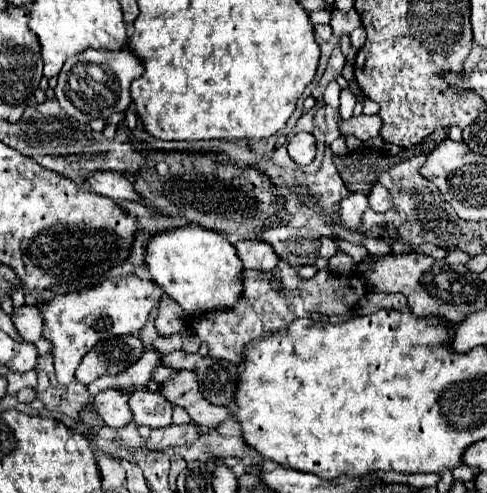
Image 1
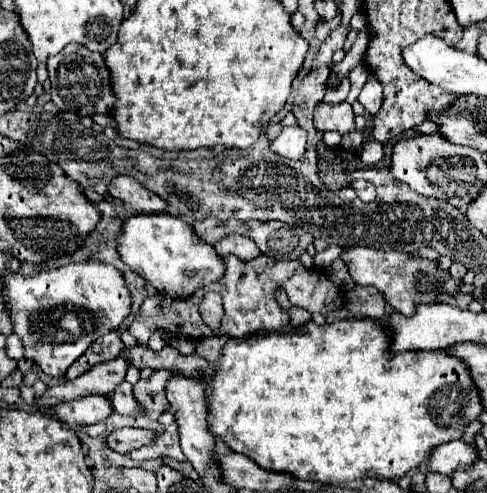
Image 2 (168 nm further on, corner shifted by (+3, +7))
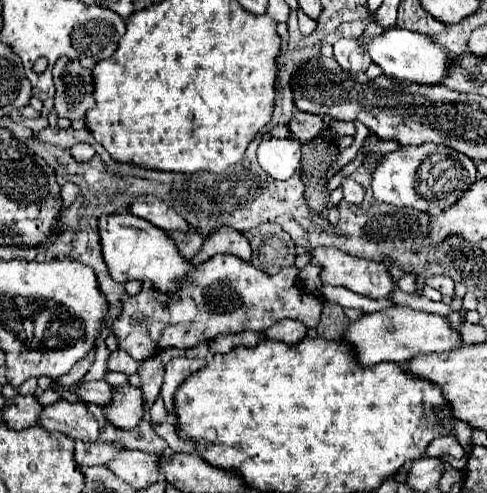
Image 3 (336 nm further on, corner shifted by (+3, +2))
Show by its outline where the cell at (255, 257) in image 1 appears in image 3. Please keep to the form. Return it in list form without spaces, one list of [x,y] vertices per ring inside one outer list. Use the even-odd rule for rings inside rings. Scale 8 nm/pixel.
[[[222,226],[222,228],[212,230],[212,234],[204,240],[202,250],[194,258],[190,258],[190,262],[194,266],[198,266],[198,264],[208,262],[212,256],[224,254],[224,252],[226,254],[234,254],[234,256],[238,256],[238,258],[242,258],[246,262],[250,260],[250,254],[252,254],[248,238],[242,232]]]

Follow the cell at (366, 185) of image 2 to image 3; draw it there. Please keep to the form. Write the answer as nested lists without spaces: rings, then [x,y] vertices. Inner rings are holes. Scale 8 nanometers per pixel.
[[[350,176],[342,178],[342,192],[344,192],[344,200],[350,204],[360,204],[364,198],[364,188],[356,184]]]

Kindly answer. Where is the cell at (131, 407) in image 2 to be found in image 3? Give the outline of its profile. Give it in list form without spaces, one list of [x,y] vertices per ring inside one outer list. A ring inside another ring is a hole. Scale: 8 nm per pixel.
[[[92,380],[92,382],[78,382],[74,388],[74,394],[82,400],[82,402],[92,402],[98,406],[104,406],[106,402],[110,402],[112,396],[112,388],[108,382],[104,380]]]

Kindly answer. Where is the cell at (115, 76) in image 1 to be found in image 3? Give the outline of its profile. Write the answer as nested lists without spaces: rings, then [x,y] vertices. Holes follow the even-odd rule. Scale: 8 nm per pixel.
[[[58,58],[52,72],[56,82],[54,110],[68,120],[82,118],[86,110],[94,106],[92,72],[70,58]]]

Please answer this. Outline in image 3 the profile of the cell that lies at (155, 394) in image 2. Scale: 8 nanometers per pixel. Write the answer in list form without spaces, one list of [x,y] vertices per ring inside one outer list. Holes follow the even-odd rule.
[[[124,384],[122,388],[114,388],[112,400],[102,406],[104,416],[108,420],[108,424],[112,424],[114,428],[122,428],[122,430],[130,430],[134,428],[140,420],[142,420],[142,390]]]

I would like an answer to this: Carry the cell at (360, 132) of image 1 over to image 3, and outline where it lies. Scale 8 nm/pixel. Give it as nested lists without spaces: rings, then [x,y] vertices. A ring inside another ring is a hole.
[[[296,112],[292,116],[292,120],[288,122],[288,130],[290,130],[292,138],[298,142],[308,142],[308,140],[316,138],[322,132],[322,128],[324,128],[322,118],[314,118],[314,114]]]

